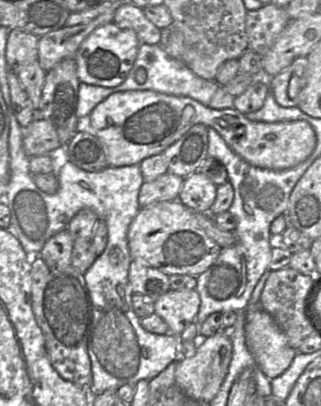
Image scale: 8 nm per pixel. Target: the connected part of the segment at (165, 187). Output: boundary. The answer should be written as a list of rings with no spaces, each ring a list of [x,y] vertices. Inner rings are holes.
[[[166,172],[151,182],[144,182],[140,188],[138,202],[140,207],[155,202],[177,200],[184,178]]]

